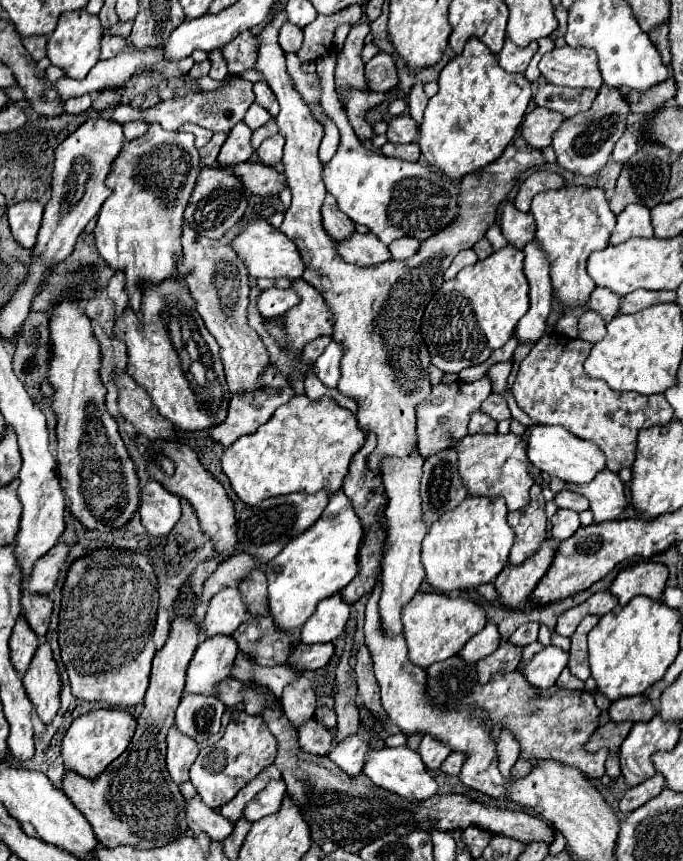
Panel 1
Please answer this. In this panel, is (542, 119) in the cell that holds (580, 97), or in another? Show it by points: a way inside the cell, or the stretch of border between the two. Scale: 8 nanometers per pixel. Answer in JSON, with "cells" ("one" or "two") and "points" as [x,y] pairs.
{"cells":"two","points":[[537,106],[549,110],[554,110],[555,112],[559,112],[559,114],[562,114],[566,119]]}

